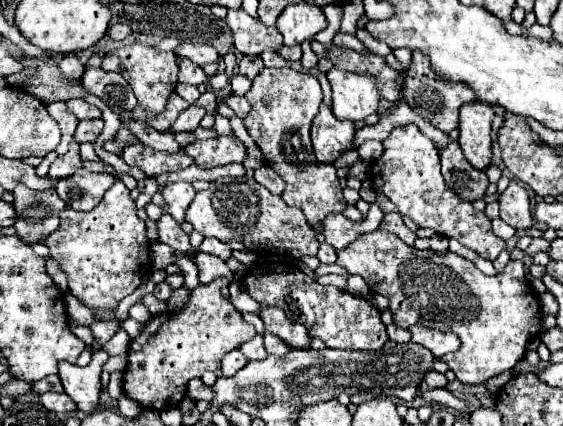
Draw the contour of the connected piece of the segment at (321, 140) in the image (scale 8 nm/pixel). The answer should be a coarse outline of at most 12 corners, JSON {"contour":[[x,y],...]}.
{"contour":[[310,70],[324,100],[312,122],[318,162],[334,162],[352,150],[354,124],[332,114],[326,74]]}

